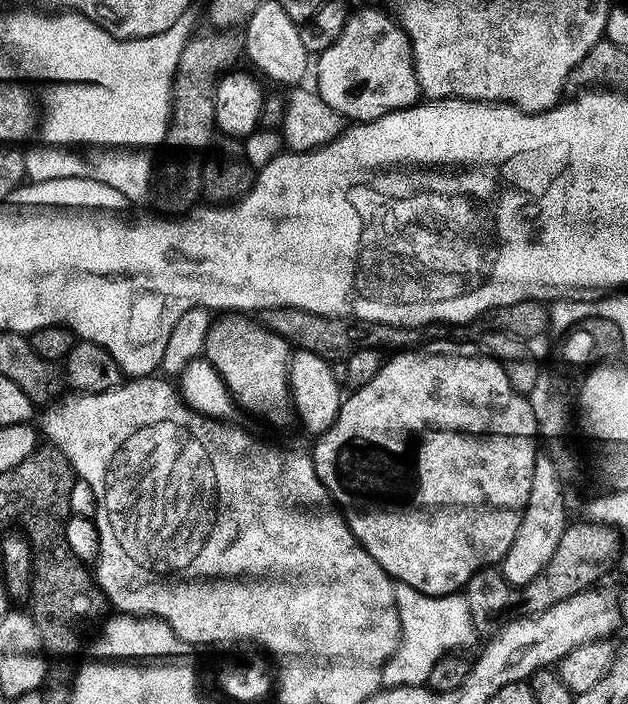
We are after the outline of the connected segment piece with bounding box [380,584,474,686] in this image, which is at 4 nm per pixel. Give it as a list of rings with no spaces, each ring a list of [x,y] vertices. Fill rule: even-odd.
[[[396,584],[396,609],[400,619],[400,644],[386,662],[381,685],[393,682],[424,682],[438,658],[468,644],[474,637],[470,610],[463,595],[427,596],[405,584]]]

